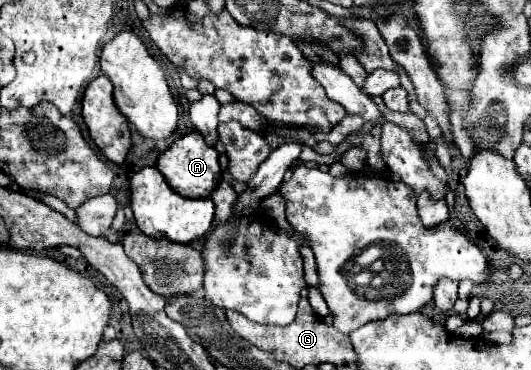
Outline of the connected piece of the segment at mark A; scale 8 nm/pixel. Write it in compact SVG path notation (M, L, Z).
M192 131L180 139L176 139L170 149L166 149L160 157L158 157L158 163L156 163L158 171L166 177L168 185L184 195L184 197L192 197L192 199L198 199L198 197L210 197L210 193L218 187L220 179L222 179L222 171L220 171L220 163L218 163L218 153L216 149L208 147L202 139L202 135L198 131Z

